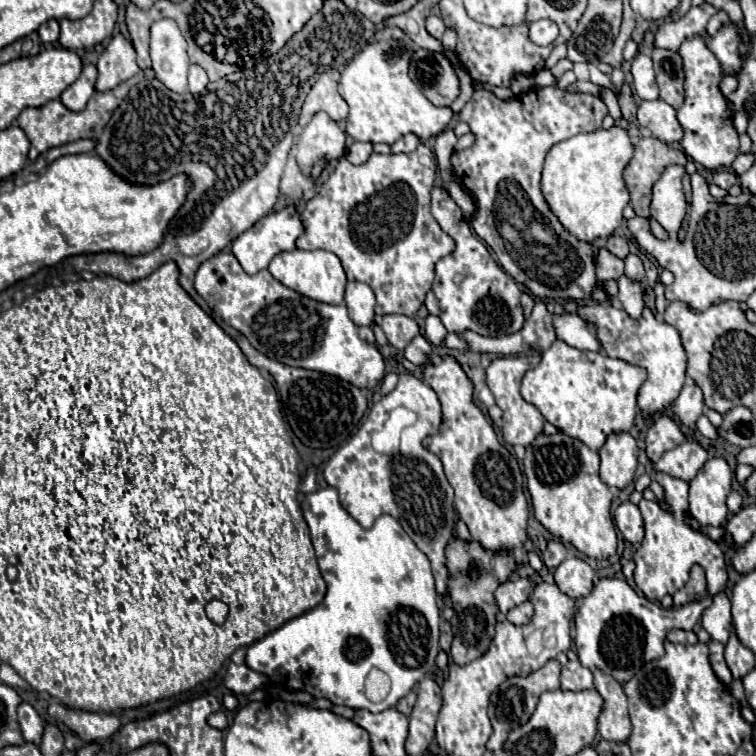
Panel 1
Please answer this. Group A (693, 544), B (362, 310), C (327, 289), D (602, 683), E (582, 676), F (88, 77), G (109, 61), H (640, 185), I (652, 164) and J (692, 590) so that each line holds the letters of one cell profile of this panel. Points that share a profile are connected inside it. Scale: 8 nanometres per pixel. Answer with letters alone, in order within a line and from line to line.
A
B
C
D
E
F
G
H I
J

